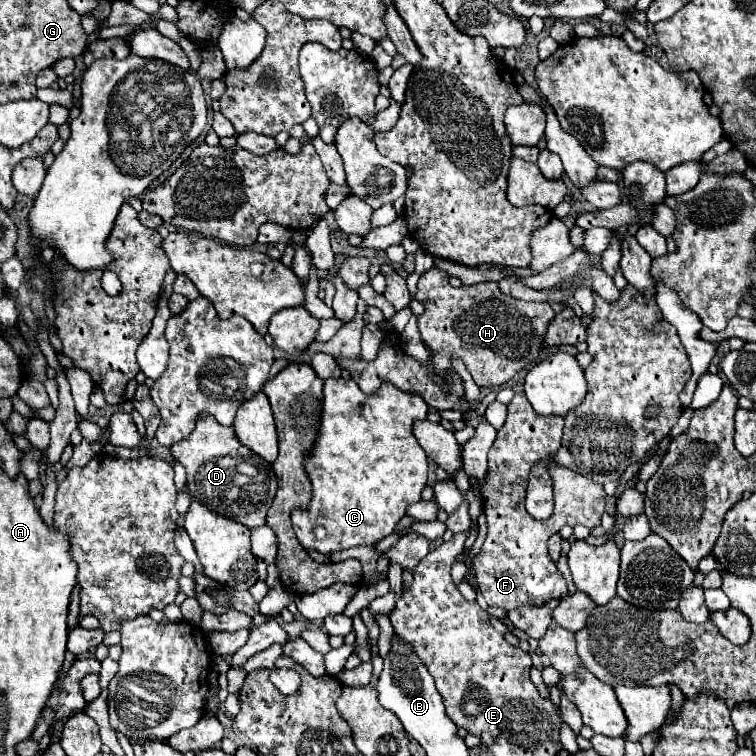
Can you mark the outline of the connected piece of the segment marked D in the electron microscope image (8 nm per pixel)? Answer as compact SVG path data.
M201 414L191 436L171 446L171 456L187 470L187 490L191 500L201 502L211 512L233 518L247 528L265 524L265 514L277 490L277 478L271 464L241 446L229 426L221 426L211 414Z

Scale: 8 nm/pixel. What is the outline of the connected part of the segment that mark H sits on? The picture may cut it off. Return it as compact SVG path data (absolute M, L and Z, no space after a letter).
M437 266L425 270L417 282L415 300L425 306L425 312L417 318L417 326L421 332L423 344L431 350L431 362L435 372L445 378L447 370L451 370L451 358L461 358L473 376L475 384L481 388L495 388L499 384L509 382L523 368L535 366L541 356L541 338L545 336L545 326L553 320L555 312L547 302L525 302L511 296L505 296L497 282L481 282L475 286L453 288L449 284L449 272Z

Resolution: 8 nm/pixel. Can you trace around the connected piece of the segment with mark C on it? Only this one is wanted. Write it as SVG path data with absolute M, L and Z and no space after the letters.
M351 378L325 380L323 412L317 438L309 456L305 458L305 472L311 480L313 492L305 508L291 510L291 524L303 548L313 548L321 554L345 550L351 546L373 546L389 536L397 522L405 516L407 506L421 500L421 490L427 484L427 456L413 438L413 422L427 418L427 404L423 398L405 394L393 384L383 384L375 394L367 396Z

